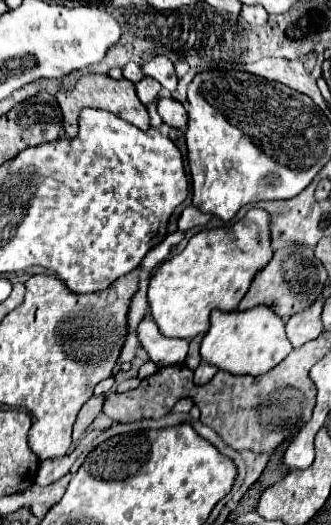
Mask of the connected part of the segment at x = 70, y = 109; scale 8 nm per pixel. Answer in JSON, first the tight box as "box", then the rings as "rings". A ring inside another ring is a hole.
{"box":[57,73,149,137],"rings":[[[91,73],[91,75],[83,75],[75,89],[71,91],[59,91],[57,93],[57,103],[63,111],[63,129],[69,137],[75,137],[77,135],[77,117],[79,117],[79,111],[83,107],[97,107],[97,109],[105,109],[105,111],[111,111],[115,115],[119,115],[121,119],[137,125],[139,129],[149,129],[149,115],[147,115],[147,109],[145,105],[139,101],[137,93],[135,93],[135,85],[131,81],[127,81],[125,77],[121,79],[113,79],[109,75],[99,75],[99,73]]]}

